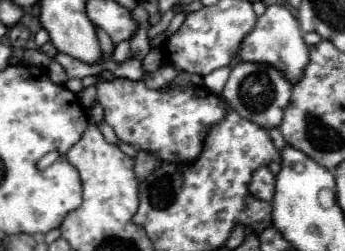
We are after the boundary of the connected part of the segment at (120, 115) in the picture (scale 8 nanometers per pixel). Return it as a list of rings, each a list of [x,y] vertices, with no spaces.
[[[129,79],[97,81],[95,87],[97,101],[105,109],[105,121],[115,129],[117,137],[133,145],[137,151],[143,149],[155,153],[161,161],[195,161],[201,153],[205,131],[225,115],[217,95],[209,93],[207,87],[151,91],[143,81]]]

